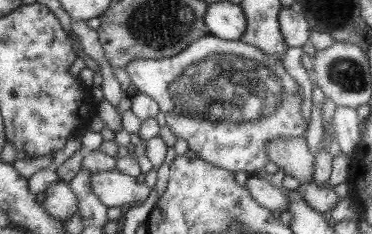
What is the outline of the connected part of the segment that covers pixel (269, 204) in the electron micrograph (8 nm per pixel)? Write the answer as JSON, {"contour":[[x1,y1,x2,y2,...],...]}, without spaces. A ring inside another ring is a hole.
{"contour":[[249,175,244,187,250,191,251,196,262,207,270,208,271,211,289,211,289,200,287,200,285,188,273,186,269,177,260,179,256,175]]}

